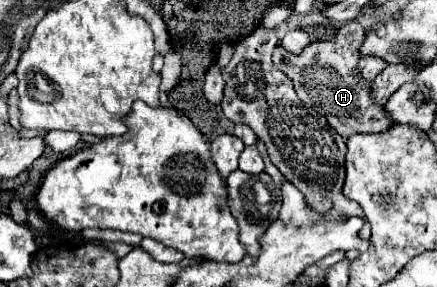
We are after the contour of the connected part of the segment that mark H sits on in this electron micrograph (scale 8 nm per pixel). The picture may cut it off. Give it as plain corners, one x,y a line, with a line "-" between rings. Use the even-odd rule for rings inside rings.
358,20
346,22
334,38
330,40
318,40
310,42
308,48
300,54
292,54
284,50
284,46
278,46
272,60
278,70
288,74
288,78
294,82
294,90
298,98
312,106
318,108
328,122
332,124
338,134
344,138
350,138
356,132
384,132
392,128
396,122
388,116
384,106
376,106
372,94
372,82
360,78
358,70
358,60
360,60
360,42
364,42
366,30

